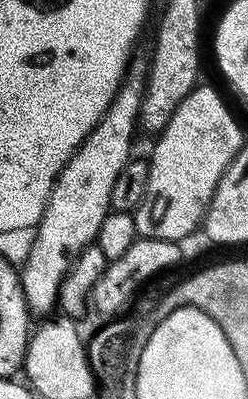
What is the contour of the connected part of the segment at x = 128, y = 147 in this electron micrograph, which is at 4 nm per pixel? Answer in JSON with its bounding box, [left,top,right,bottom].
[19,56,149,315]

